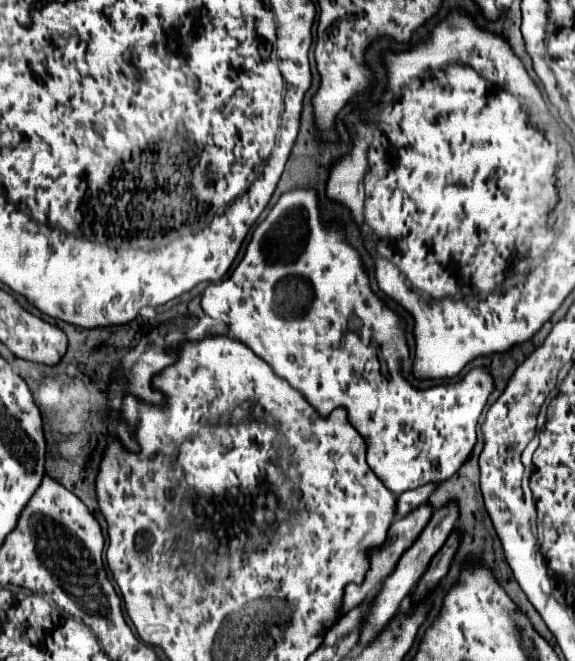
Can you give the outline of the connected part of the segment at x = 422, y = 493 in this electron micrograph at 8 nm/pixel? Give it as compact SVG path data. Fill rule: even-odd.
M428 483L428 485L424 485L424 487L414 489L414 491L402 493L402 495L398 497L398 513L400 513L400 515L408 515L410 511L414 511L414 509L420 507L422 503L426 503L428 497L434 493L436 487L438 487L436 483Z

